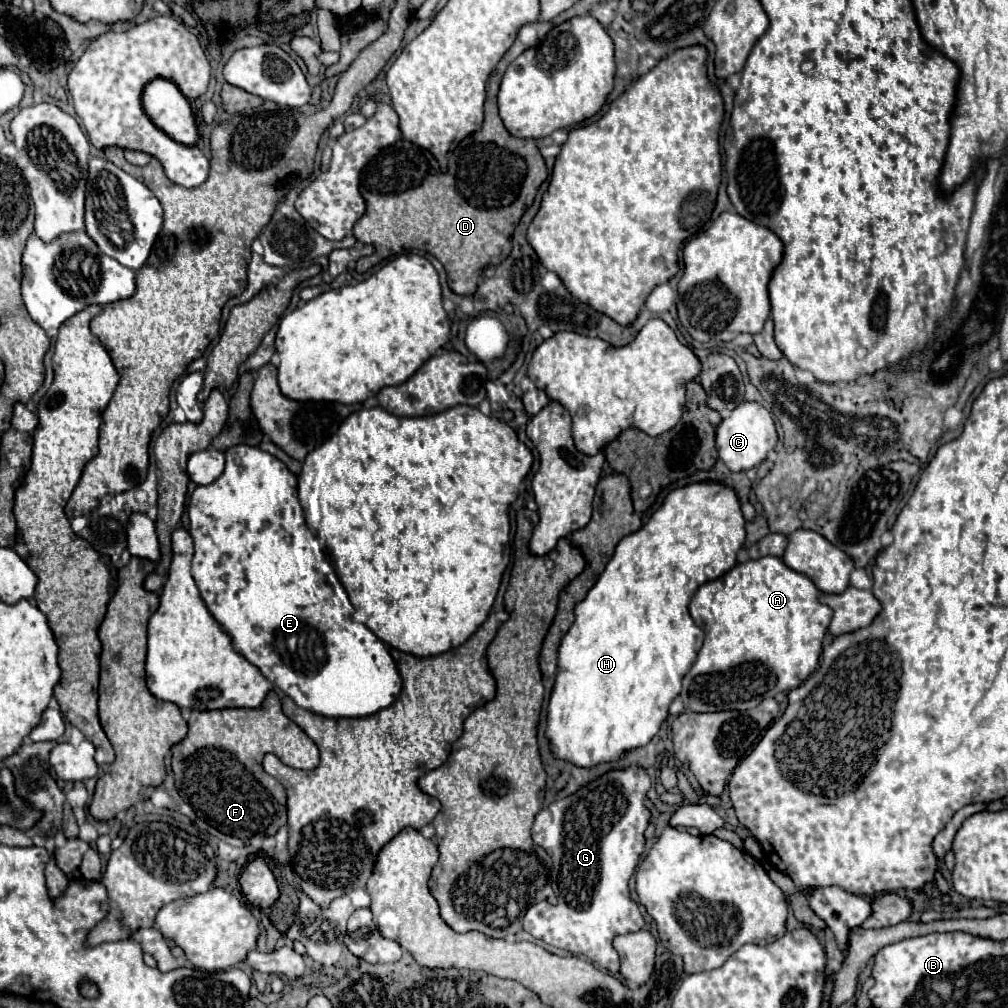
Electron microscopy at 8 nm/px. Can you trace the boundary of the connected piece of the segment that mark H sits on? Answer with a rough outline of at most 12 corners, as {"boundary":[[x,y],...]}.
{"boundary":[[732,488],[670,492],[560,642],[546,738],[580,768],[662,728],[694,592],[746,538]]}

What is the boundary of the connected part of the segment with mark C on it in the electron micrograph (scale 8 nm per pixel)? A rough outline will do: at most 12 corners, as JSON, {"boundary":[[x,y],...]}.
{"boundary":[[742,402],[716,432],[732,472],[760,466],[778,436],[770,412]]}

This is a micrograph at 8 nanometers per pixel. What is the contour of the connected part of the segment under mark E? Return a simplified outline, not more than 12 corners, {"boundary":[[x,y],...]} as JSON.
{"boundary":[[254,446],[190,496],[192,576],[298,706],[360,718],[402,688]]}

